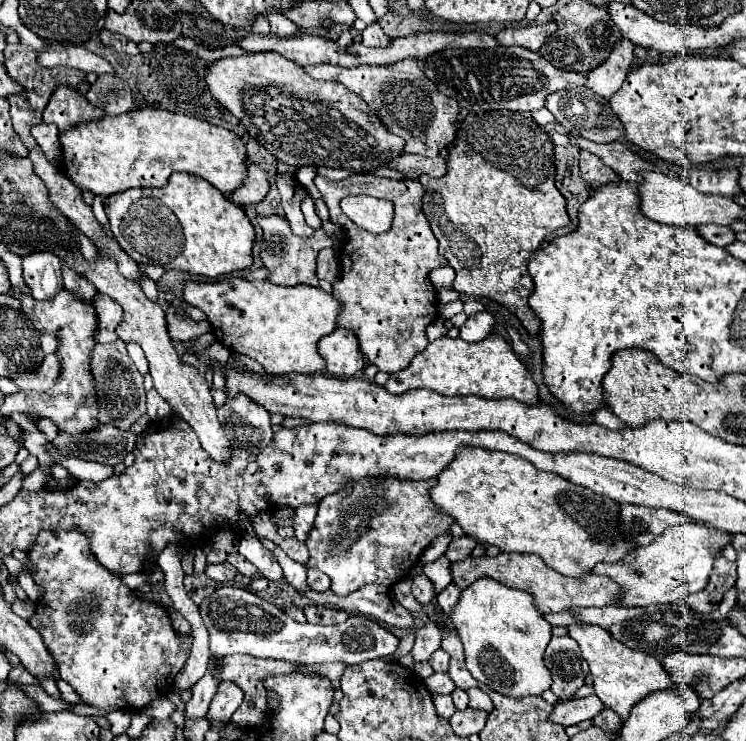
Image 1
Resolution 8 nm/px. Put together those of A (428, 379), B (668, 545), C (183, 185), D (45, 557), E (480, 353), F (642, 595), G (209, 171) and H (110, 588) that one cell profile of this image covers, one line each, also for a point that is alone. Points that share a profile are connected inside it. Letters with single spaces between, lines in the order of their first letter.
A E
B F
C
D H
G

